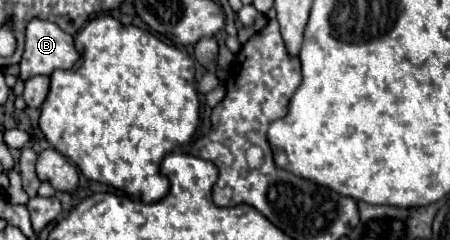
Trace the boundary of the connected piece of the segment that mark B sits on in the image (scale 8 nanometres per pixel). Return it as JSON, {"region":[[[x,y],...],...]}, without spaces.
{"region":[[[32,19],[26,27],[26,49],[20,61],[20,77],[26,81],[36,75],[50,75],[54,69],[72,69],[78,61],[78,51],[74,47],[74,37],[64,33],[56,23]]]}

